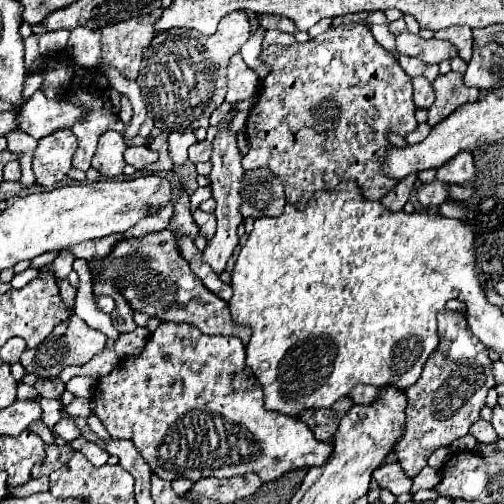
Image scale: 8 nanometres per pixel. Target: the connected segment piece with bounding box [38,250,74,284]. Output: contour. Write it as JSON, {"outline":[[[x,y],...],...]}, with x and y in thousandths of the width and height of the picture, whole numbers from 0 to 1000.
{"outline":[[[123,496],[119,508],[115,508],[107,520],[87,524],[83,532],[75,532],[75,548],[95,544],[95,548],[107,552],[111,563],[119,563],[119,560],[131,556],[135,544],[143,540],[143,520],[147,520],[147,508],[139,504],[139,496]]]}

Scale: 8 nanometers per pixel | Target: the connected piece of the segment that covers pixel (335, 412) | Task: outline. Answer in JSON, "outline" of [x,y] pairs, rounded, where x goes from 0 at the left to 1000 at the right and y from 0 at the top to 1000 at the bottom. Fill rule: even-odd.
{"outline":[[[671,794],[659,810],[639,810],[639,813],[607,813],[595,833],[607,837],[615,845],[615,853],[623,857],[623,865],[631,865],[631,873],[659,873],[667,861],[667,849],[679,833],[679,825],[698,810],[698,794]]]}

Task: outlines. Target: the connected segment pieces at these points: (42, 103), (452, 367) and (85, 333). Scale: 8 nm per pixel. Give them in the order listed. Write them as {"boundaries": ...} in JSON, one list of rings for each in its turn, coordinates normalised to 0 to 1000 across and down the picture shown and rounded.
{"boundaries":[[[[79,179],[36,218],[36,258],[79,278],[119,254],[139,254],[163,230],[163,214],[127,194],[91,194]]],[[[881,615],[869,623],[869,671],[873,683],[845,714],[837,746],[802,774],[810,790],[806,845],[790,881],[782,881],[778,901],[813,948],[845,925],[845,913],[861,893],[929,861],[929,849],[952,829],[952,813],[964,806],[968,778],[984,766],[968,694],[929,651],[921,619]]],[[[139,619],[139,627],[123,643],[115,643],[103,655],[103,663],[75,690],[44,698],[40,722],[52,730],[52,738],[75,742],[83,750],[107,750],[107,746],[119,742],[119,734],[127,726],[171,722],[179,710],[187,710],[190,702],[198,702],[210,690],[210,679],[214,679],[210,663],[202,663],[198,655],[179,651],[167,635],[159,635],[155,627],[147,627],[147,619]]]]}

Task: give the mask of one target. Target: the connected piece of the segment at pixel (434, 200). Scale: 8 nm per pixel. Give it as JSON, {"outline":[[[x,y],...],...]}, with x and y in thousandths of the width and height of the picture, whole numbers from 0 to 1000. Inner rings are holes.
{"outline":[[[861,357],[857,365],[841,365],[829,373],[829,401],[841,409],[841,413],[869,413],[873,405],[885,401],[885,377],[881,377],[881,361],[873,357]]]}

